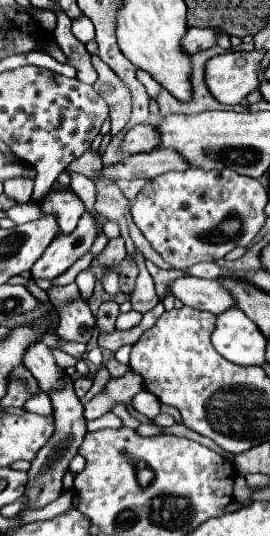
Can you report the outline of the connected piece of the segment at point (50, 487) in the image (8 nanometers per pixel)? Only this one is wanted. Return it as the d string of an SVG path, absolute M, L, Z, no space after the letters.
M67 377L67 389L63 391L51 391L51 403L53 403L53 415L55 415L55 433L53 437L47 441L47 445L37 453L35 461L31 463L29 469L29 483L25 489L25 497L31 499L31 509L41 509L45 505L49 505L51 501L55 501L61 493L61 479L63 473L69 469L69 461L77 455L79 445L83 443L83 437L87 433L85 427L85 417L83 417L83 405L77 399L75 391L73 391L73 381Z

